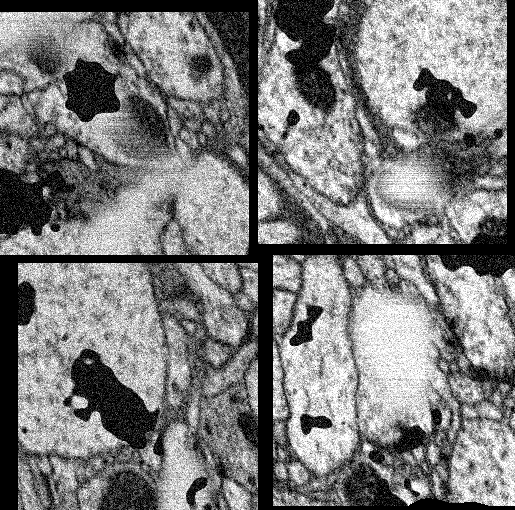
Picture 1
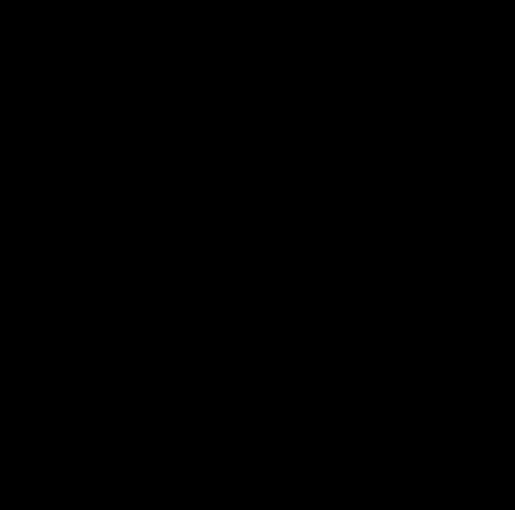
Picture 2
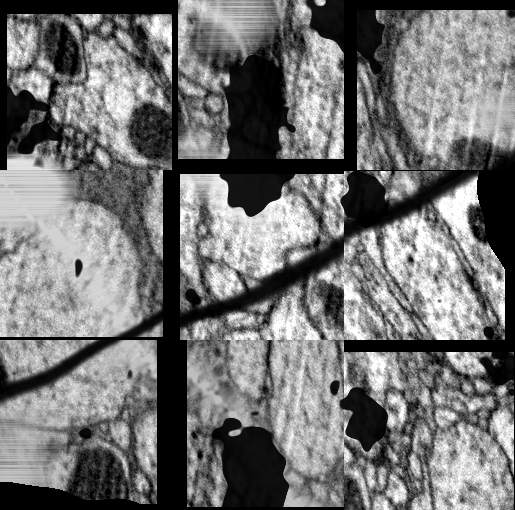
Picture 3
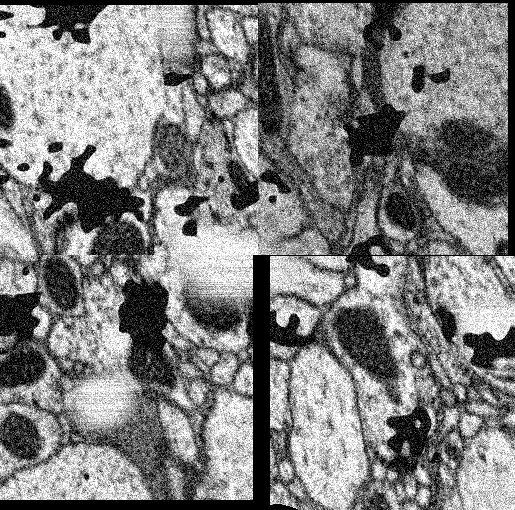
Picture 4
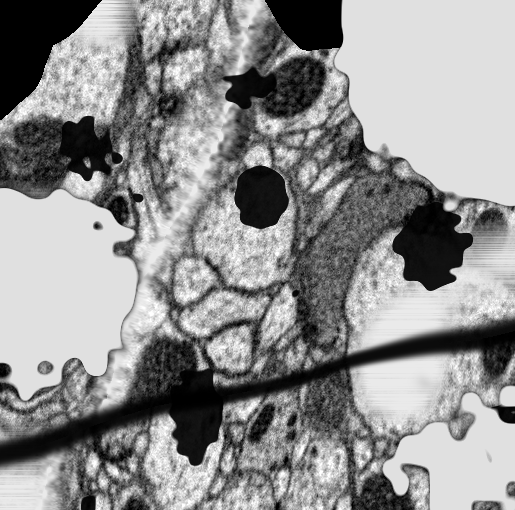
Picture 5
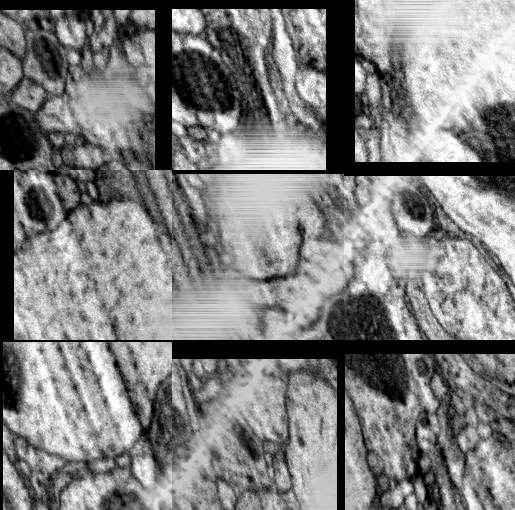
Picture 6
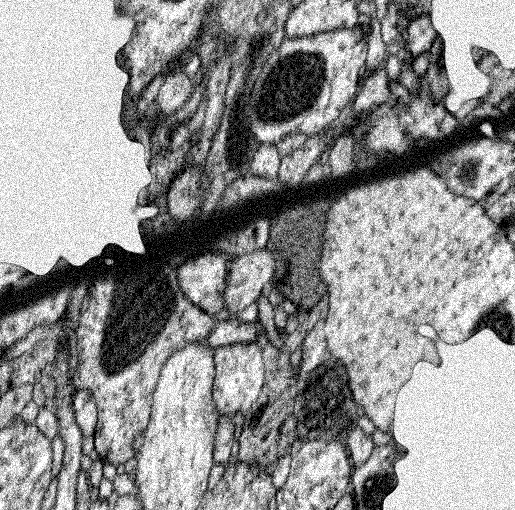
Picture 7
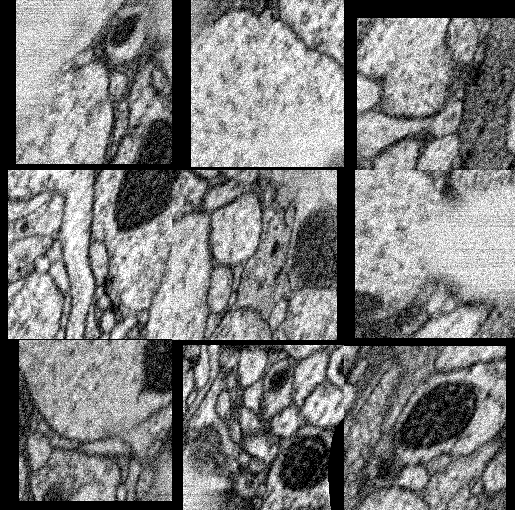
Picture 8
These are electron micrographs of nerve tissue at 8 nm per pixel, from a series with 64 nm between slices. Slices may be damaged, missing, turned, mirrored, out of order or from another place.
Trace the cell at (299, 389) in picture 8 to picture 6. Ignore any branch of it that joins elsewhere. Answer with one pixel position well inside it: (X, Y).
(6, 31)

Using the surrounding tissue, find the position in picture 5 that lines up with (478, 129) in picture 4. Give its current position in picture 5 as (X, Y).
(35, 125)

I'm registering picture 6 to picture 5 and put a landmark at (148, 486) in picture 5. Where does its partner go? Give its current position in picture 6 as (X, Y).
(365, 499)

